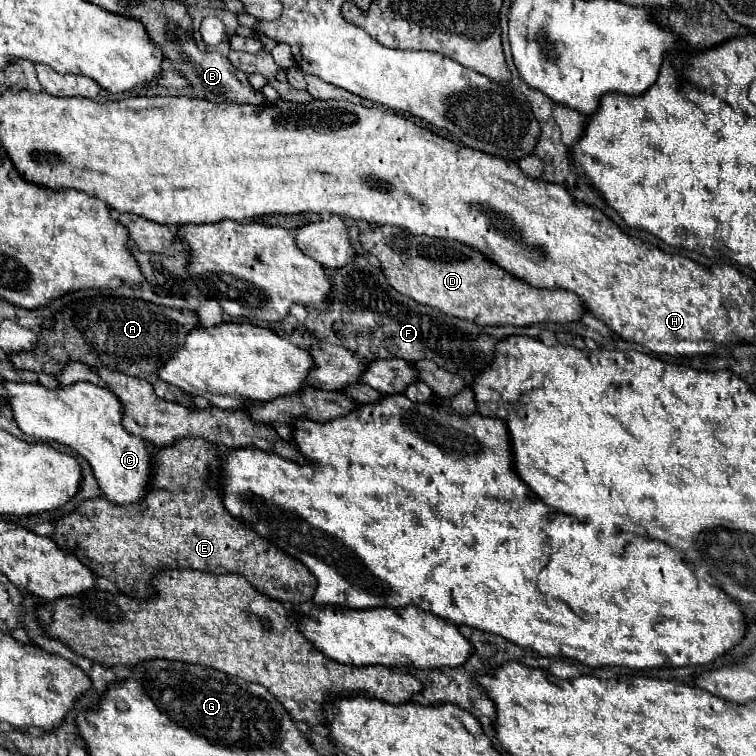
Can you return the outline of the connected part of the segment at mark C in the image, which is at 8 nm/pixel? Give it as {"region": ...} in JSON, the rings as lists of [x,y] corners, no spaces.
{"region":[[[5,383],[9,391],[11,413],[21,431],[41,441],[57,441],[89,461],[105,497],[117,505],[141,503],[153,479],[153,449],[145,439],[131,435],[123,427],[121,401],[109,391],[93,383],[75,383],[49,391],[33,383]]]}

